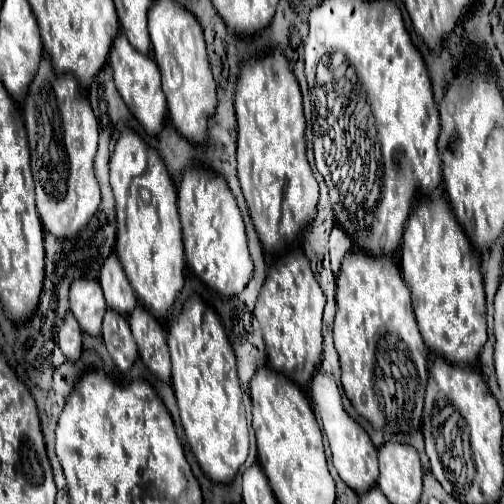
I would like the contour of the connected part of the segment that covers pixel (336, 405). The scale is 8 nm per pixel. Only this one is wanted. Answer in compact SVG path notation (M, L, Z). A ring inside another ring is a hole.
M312 383L310 385L310 393L312 393L312 401L320 413L322 419L322 427L324 433L328 437L330 449L332 449L332 463L340 475L340 479L350 487L356 489L356 493L364 493L364 489L368 489L368 485L376 485L378 479L378 459L376 459L376 447L372 445L368 433L344 411L342 403L340 403L340 391L334 383Z

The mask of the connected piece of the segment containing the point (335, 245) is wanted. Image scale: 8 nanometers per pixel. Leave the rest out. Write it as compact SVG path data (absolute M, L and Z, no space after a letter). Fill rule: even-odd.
M334 225L332 233L330 233L330 265L332 265L332 273L338 275L340 271L340 263L344 259L344 255L352 249L352 241L350 237L344 233L342 227Z

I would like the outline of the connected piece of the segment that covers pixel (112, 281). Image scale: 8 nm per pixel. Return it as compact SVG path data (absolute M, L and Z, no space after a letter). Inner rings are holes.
M114 253L104 261L98 281L102 285L108 309L116 309L116 313L124 313L124 315L132 313L138 299L132 285L128 285L128 279L124 277L124 269L120 269L120 261L116 259Z

